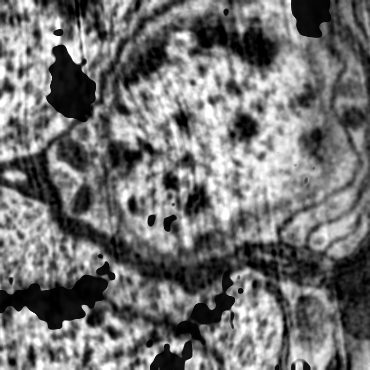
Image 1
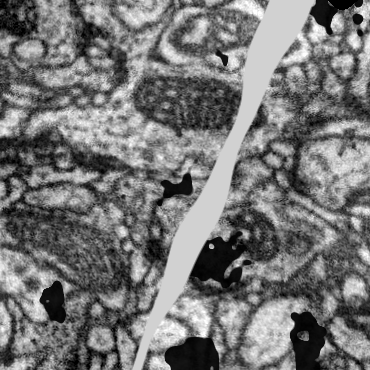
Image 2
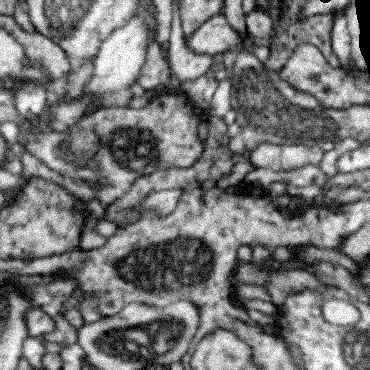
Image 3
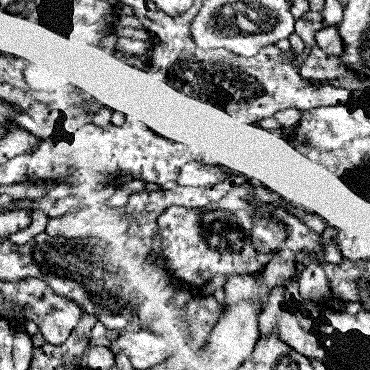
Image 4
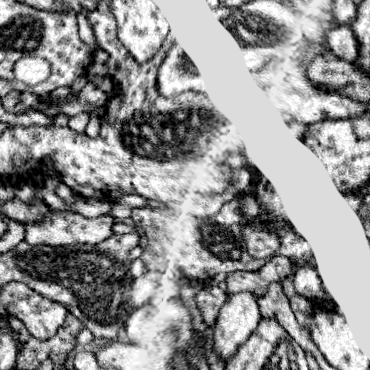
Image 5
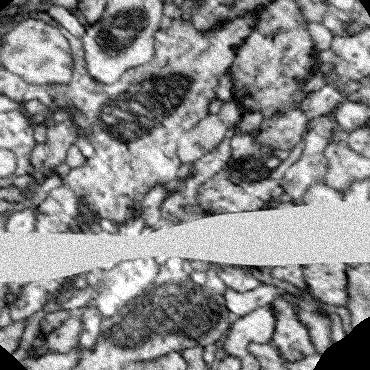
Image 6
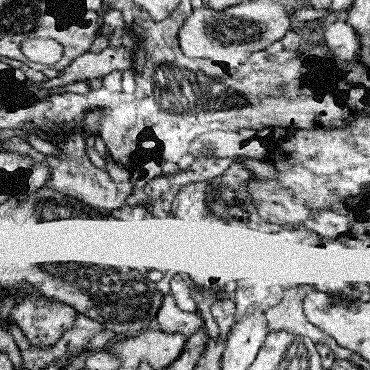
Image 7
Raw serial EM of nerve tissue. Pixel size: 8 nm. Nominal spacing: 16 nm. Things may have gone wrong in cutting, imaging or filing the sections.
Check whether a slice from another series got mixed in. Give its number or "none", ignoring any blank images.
1

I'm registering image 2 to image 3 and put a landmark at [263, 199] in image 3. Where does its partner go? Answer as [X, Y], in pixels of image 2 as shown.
[78, 151]

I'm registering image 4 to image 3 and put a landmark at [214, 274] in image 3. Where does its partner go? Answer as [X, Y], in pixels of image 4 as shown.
[168, 65]

